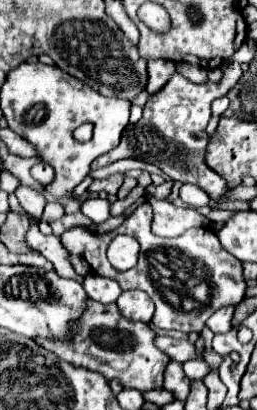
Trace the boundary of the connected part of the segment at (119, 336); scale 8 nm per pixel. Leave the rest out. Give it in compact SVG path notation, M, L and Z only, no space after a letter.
M91 299L91 307L79 319L79 339L71 339L71 347L67 343L51 343L47 339L35 339L41 347L47 347L61 359L69 361L71 365L87 367L91 371L99 371L105 379L119 377L123 387L139 389L141 393L147 389L155 389L163 385L163 373L167 363L171 361L157 345L155 345L155 331L147 323L125 319L119 313L115 303L103 305Z

